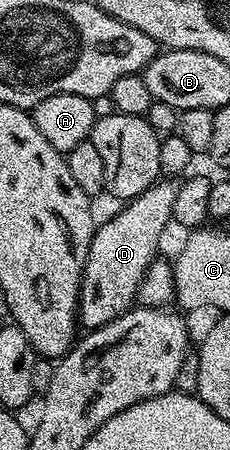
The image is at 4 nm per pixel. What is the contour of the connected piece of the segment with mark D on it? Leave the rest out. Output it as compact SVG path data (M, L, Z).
M160 180L151 186L141 196L130 199L124 210L119 210L108 222L100 221L95 228L95 235L89 244L89 256L85 260L83 279L79 285L79 313L77 322L84 331L96 330L109 324L117 316L132 309L136 301L143 278L152 262L156 261L159 250L159 237L163 234L167 222L172 221L173 200L177 186L174 181Z

